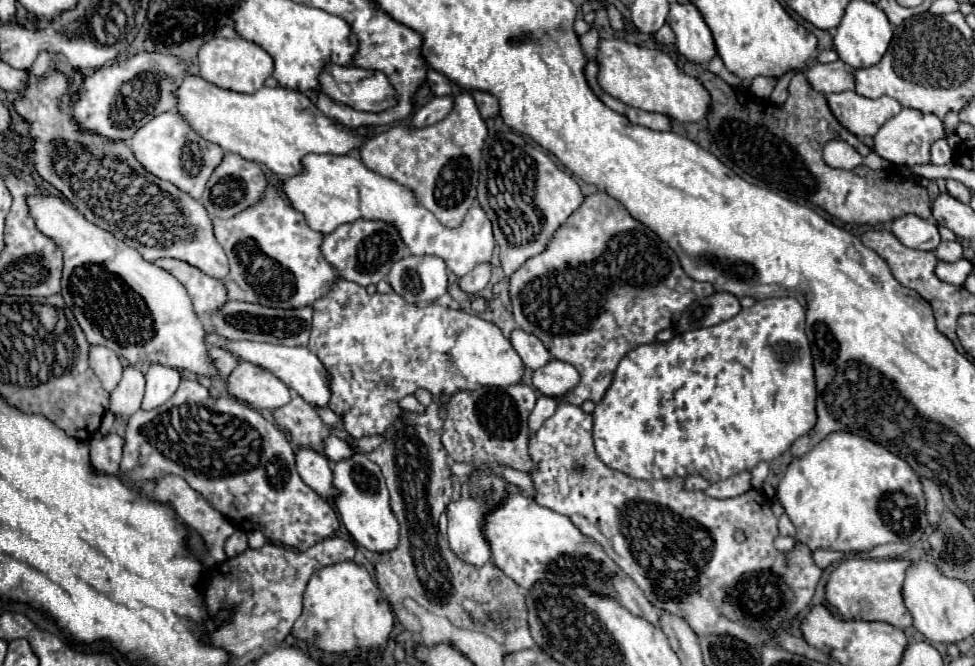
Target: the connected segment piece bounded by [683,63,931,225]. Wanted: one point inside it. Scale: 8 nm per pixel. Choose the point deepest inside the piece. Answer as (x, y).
(781, 146)

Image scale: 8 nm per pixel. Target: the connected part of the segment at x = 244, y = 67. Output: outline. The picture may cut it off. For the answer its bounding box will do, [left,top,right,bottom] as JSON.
[199,37,273,93]

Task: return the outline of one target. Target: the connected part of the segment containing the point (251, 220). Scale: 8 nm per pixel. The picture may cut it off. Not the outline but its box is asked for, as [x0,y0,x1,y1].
[213,183,335,309]

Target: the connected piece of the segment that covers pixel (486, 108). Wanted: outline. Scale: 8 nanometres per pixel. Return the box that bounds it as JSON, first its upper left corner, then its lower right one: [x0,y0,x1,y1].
[473,91,499,119]

